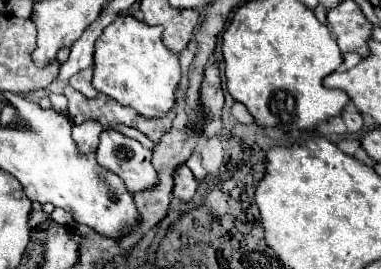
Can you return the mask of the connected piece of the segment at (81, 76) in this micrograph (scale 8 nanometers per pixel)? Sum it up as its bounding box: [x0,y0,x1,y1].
[69,68,97,98]

